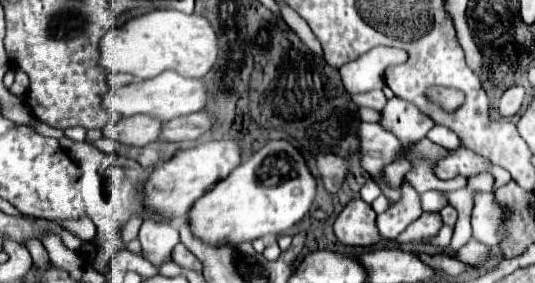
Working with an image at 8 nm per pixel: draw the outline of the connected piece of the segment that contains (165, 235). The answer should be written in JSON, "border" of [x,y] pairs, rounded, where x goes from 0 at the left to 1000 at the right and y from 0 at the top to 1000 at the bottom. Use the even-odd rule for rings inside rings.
{"border":[[[275,767],[260,816],[264,852],[264,901],[297,943],[301,929],[320,915],[323,873],[335,859],[335,816],[312,788],[312,781],[290,781],[286,767]]]}

